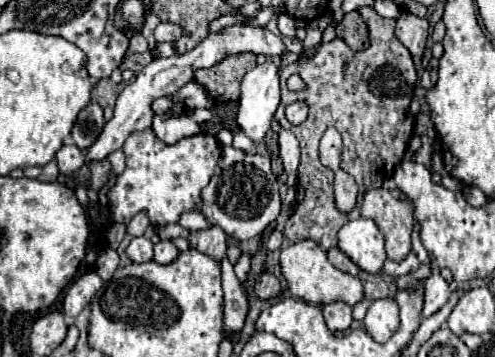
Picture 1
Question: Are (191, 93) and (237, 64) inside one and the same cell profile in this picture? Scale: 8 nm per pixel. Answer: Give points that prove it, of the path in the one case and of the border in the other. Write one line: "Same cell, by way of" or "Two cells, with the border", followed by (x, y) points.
Two cells, with the border (193, 80), (199, 83), (199, 85), (201, 85), (203, 89), (205, 89), (207, 95), (209, 95), (209, 97), (214, 101), (214, 104)

